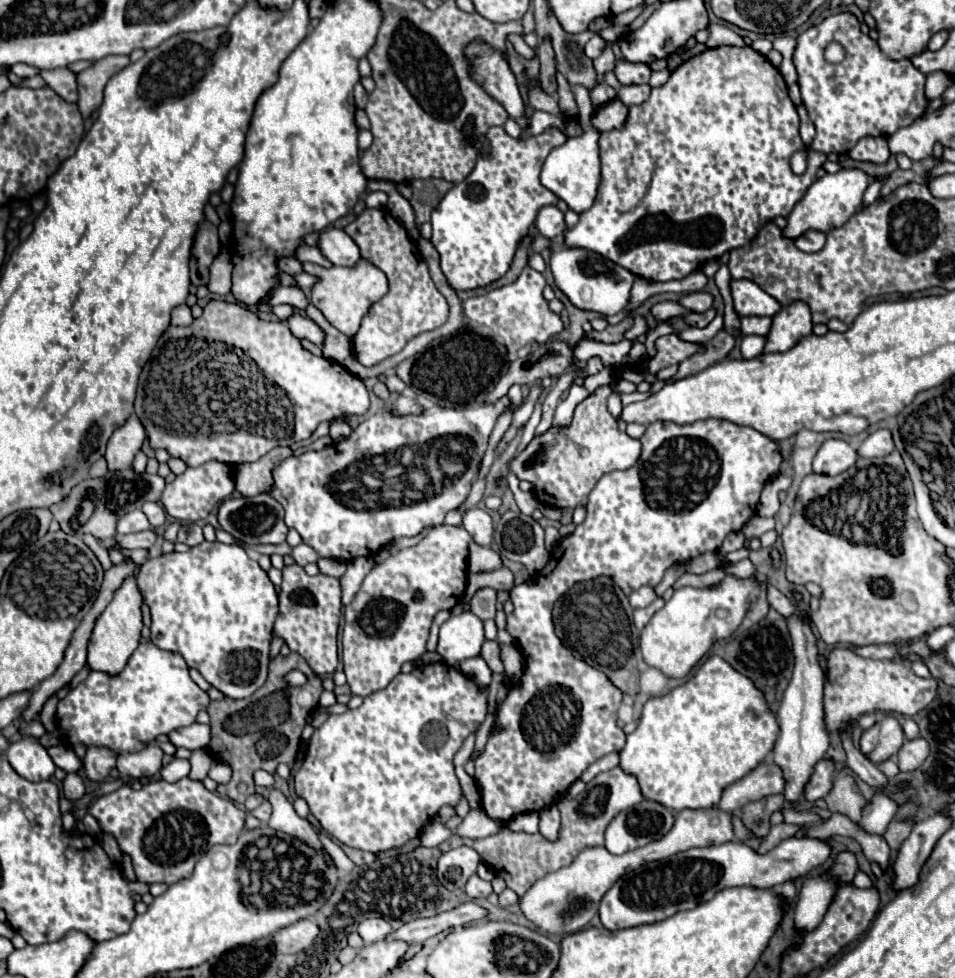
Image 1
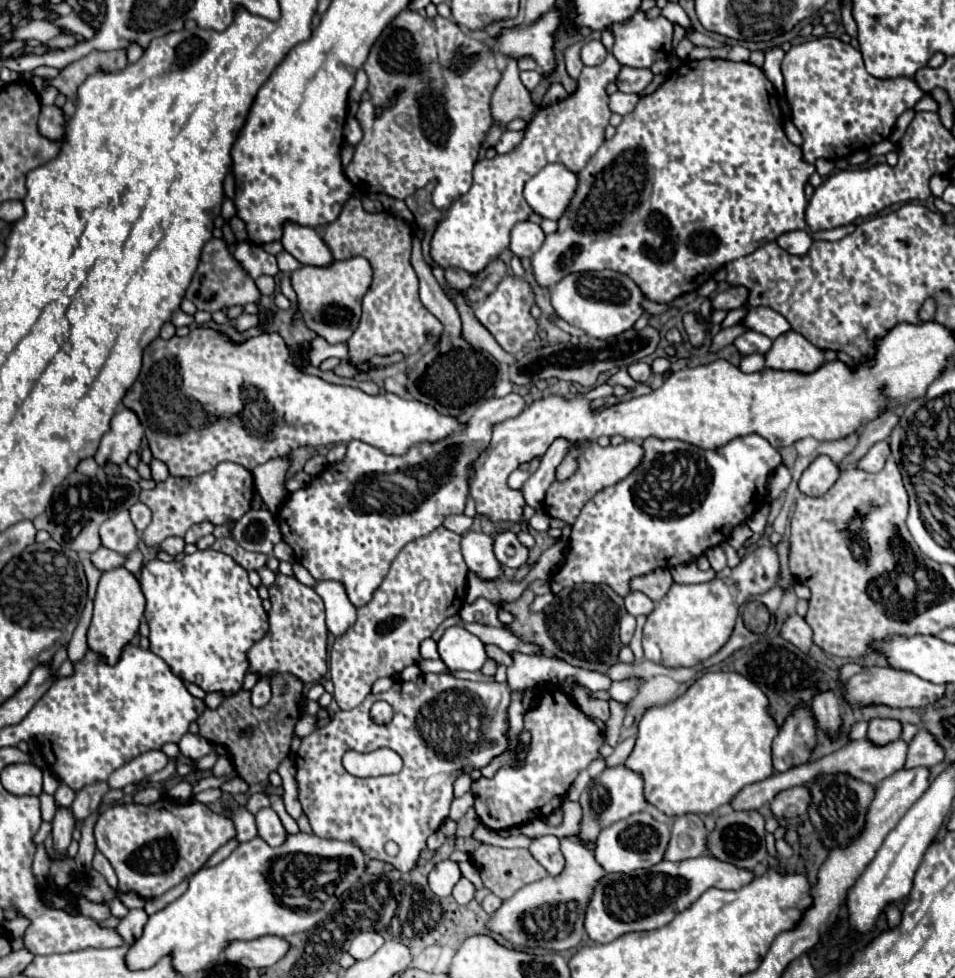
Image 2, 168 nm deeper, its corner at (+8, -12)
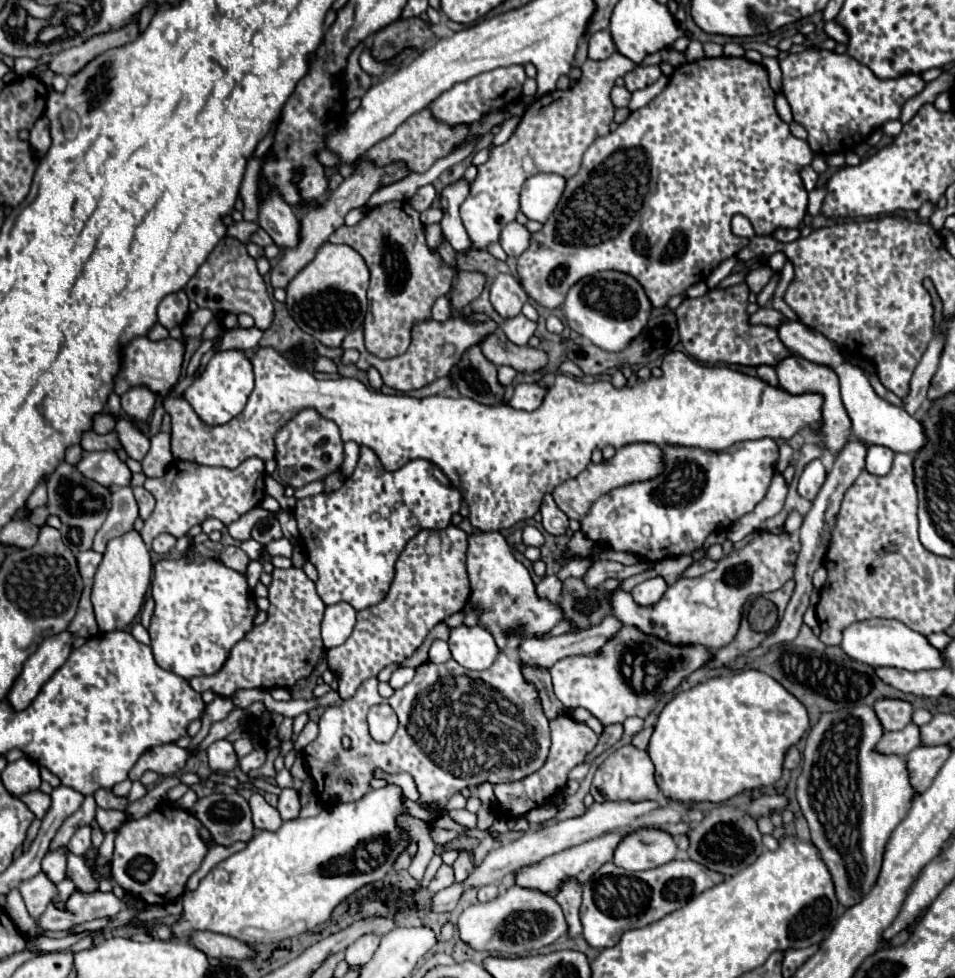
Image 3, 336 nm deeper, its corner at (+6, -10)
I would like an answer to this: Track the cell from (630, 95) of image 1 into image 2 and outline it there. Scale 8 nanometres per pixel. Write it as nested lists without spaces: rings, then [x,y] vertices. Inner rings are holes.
[[[616,91],[614,95],[610,95],[610,109],[614,113],[620,113],[620,115],[628,115],[636,103],[638,103],[638,95],[630,95],[630,93],[622,93],[622,91]]]

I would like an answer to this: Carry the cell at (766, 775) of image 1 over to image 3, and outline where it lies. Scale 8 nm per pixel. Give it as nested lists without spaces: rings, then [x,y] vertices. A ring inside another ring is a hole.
[[[910,723],[900,731],[884,733],[882,739],[878,741],[878,751],[882,751],[884,755],[902,755],[902,757],[906,757],[918,745],[920,745],[920,731],[914,723]]]

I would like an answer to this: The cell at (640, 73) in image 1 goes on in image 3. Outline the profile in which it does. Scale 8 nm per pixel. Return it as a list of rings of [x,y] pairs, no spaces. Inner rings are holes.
[[[638,65],[634,71],[624,75],[624,83],[628,91],[636,91],[636,89],[644,89],[652,85],[660,75],[662,73],[658,65]]]

